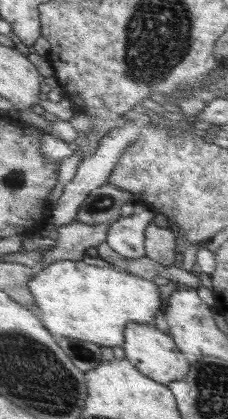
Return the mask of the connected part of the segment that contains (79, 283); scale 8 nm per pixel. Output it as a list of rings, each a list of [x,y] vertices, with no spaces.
[[[81,259],[54,262],[37,269],[28,286],[38,309],[36,315],[48,323],[48,331],[106,345],[106,349],[126,342],[126,327],[131,323],[154,326],[154,315],[162,307],[158,287],[152,280],[144,281],[142,276],[114,267],[88,265]]]

